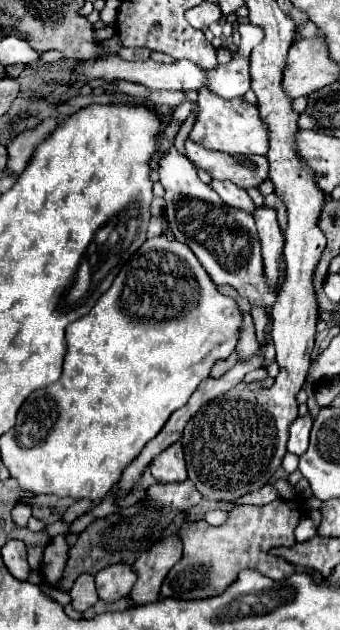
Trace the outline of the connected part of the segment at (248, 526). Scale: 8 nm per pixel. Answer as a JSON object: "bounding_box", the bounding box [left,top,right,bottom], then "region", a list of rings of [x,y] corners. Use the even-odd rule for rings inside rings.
{"bounding_box":[160,499,302,599],"region":[[[276,499],[268,505],[238,505],[230,511],[230,517],[224,525],[214,527],[208,525],[206,521],[186,521],[184,527],[178,529],[178,537],[182,541],[182,559],[170,569],[170,573],[166,575],[162,589],[160,589],[160,597],[176,597],[176,599],[204,599],[204,597],[214,597],[220,595],[230,583],[236,581],[236,575],[242,571],[242,567],[250,567],[254,571],[260,571],[262,575],[280,581],[286,579],[288,575],[296,573],[296,567],[292,567],[290,563],[286,563],[282,557],[270,557],[268,551],[272,547],[282,547],[282,545],[294,545],[294,529],[298,525],[302,517],[302,511],[296,509],[294,505],[290,505],[284,499]]]}

